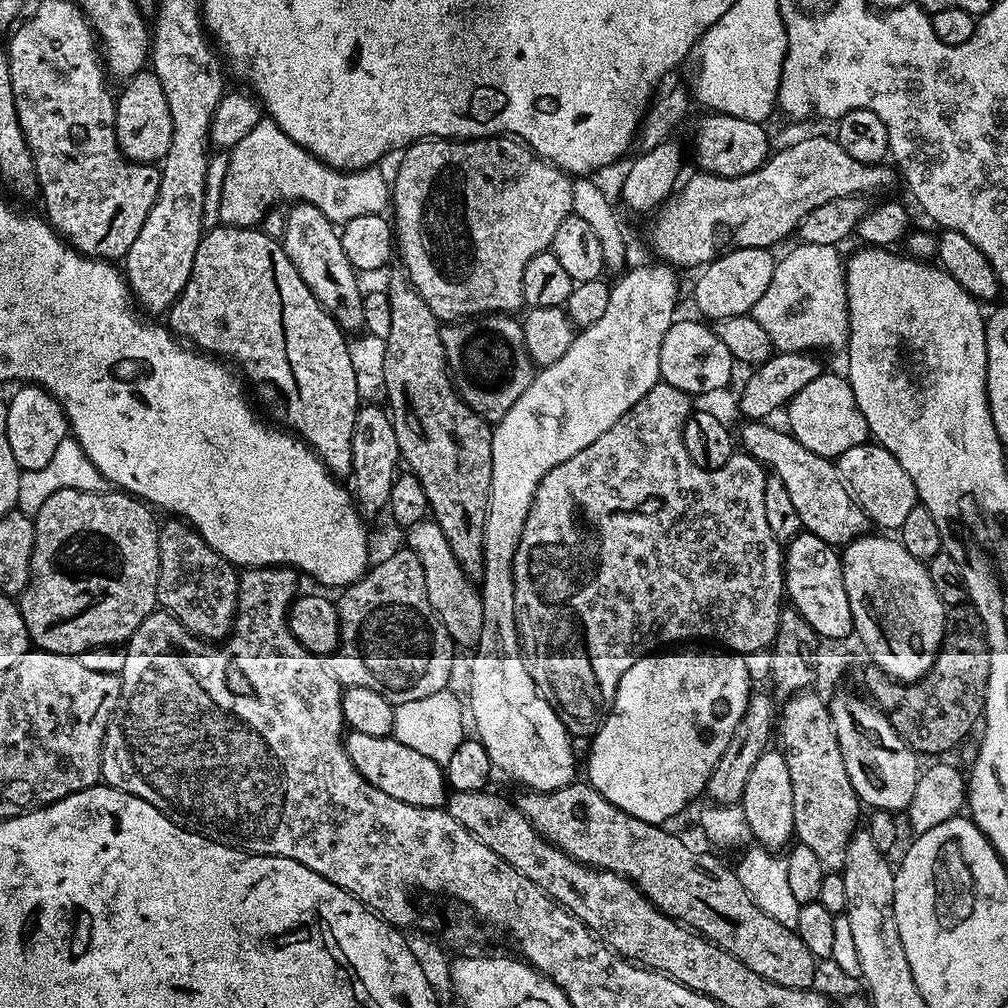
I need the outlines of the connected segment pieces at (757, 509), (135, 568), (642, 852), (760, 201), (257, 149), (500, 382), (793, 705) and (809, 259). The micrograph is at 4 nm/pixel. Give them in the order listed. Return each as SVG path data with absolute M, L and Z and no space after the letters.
M658 383L602 438L590 442L586 450L578 450L574 458L566 458L562 466L554 466L538 482L538 490L534 494L532 504L540 504L542 518L538 518L538 544L522 546L514 554L512 569L514 570L514 610L516 611L516 629L520 635L520 657L524 659L526 670L530 670L530 678L534 678L534 686L550 702L550 706L558 714L558 718L573 737L591 738L602 725L608 712L612 709L614 694L618 690L618 682L634 662L665 646L676 646L681 642L704 642L700 640L717 640L717 645L737 654L760 652L771 649L776 639L780 610L786 600L784 591L784 566L782 563L782 546L770 534L770 526L766 523L766 469L760 461L747 454L734 454L726 466L718 470L706 470L698 466L686 454L684 445L684 424L694 411L693 397L689 393L678 390L666 383Z
M58 490L58 494L50 494L46 502L42 502L42 510L34 517L34 550L30 558L30 574L27 586L18 597L18 605L26 630L29 631L31 643L41 652L79 656L81 652L91 648L101 648L104 644L123 645L132 637L134 630L142 626L142 622L157 607L156 587L159 574L158 538L161 525L156 522L153 509L143 500L137 500L126 492L105 490L103 492L83 492L82 490Z
M573 782L553 792L524 790L521 793L520 797L515 797L516 808L522 810L538 834L542 834L579 864L589 864L592 868L601 868L626 877L659 912L665 912L672 920L705 936L710 943L738 958L738 962L754 970L754 974L763 980L787 988L812 988L815 985L818 961L814 954L810 954L810 950L806 950L806 942L798 938L795 928L787 928L782 922L760 912L735 871L731 867L727 868L718 857L711 856L716 854L711 851L695 852L686 841L667 832L667 827L642 822L626 814L626 810L614 806L614 802L606 802L606 798L602 798L602 794L598 794L598 790L594 790L587 782Z
M808 136L805 140L796 140L784 149L773 151L768 161L758 170L741 176L715 176L709 172L697 171L688 181L685 179L654 212L656 221L652 224L652 248L659 259L669 266L682 270L696 270L712 263L720 256L733 250L747 248L771 249L772 244L784 240L800 227L802 218L818 206L830 202L833 198L846 198L880 192L883 188L892 188L898 184L898 172L887 163L867 164L850 158L842 150L839 139L828 136Z
M261 118L258 126L242 138L227 153L226 178L222 182L222 202L220 203L220 224L229 228L255 228L269 211L280 206L283 200L309 204L337 226L343 226L350 218L362 218L362 214L381 214L390 204L390 180L383 176L379 167L341 170L323 164L314 154L310 154L294 138L290 138L273 120Z
M494 312L445 323L440 341L456 393L483 420L500 420L530 386L534 365L526 350L526 338L522 338L522 323L515 315Z
M801 690L783 701L778 712L778 736L784 739L782 751L786 758L786 766L790 770L790 786L794 789L794 836L799 843L810 846L818 862L822 862L825 870L843 869L846 862L846 850L850 846L852 836L858 830L862 820L860 795L850 782L850 774L846 774L846 762L842 758L842 750L838 746L836 731L832 725L832 710L827 699L816 693L816 690Z
M797 243L790 252L777 259L774 275L766 293L751 310L762 330L769 334L773 347L781 352L816 352L818 348L843 351L848 342L848 299L845 294L845 263L837 245Z

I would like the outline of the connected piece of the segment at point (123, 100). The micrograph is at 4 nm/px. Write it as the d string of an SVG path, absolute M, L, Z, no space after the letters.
M141 70L130 77L121 88L124 89L115 97L115 130L116 141L122 154L126 159L139 164L156 164L163 161L172 141L172 119L170 106L166 106L166 94L162 91L162 82L158 82L155 72Z

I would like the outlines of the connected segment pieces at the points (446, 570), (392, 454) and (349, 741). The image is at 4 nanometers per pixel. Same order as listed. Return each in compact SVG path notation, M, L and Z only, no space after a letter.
M425 518L413 528L407 529L407 547L418 554L418 562L422 562L422 570L426 574L426 594L430 598L430 606L434 614L446 626L453 645L468 644L474 646L482 634L482 602L477 585L462 570L458 558L454 558L454 550L450 550L450 542L446 542L446 534L431 518Z
M365 403L356 412L356 421L354 422L354 438L352 439L352 471L350 473L350 491L356 501L357 508L365 517L376 516L382 510L387 509L388 499L392 484L398 475L398 467L401 463L400 451L398 450L398 438L394 438L394 426L392 417L388 415L383 407L376 404Z
M349 731L344 738L344 749L358 774L362 774L370 786L378 786L382 794L390 794L390 798L398 798L398 802L419 808L444 808L447 805L450 789L442 765L404 746L393 735L374 738L370 734Z

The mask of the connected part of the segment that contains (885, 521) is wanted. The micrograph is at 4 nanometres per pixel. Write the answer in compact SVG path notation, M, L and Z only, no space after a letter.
M869 442L850 446L846 454L835 457L836 472L842 478L846 490L858 502L858 506L880 530L899 530L910 510L918 503L916 487L910 482L910 474L902 470L898 458L881 444Z

